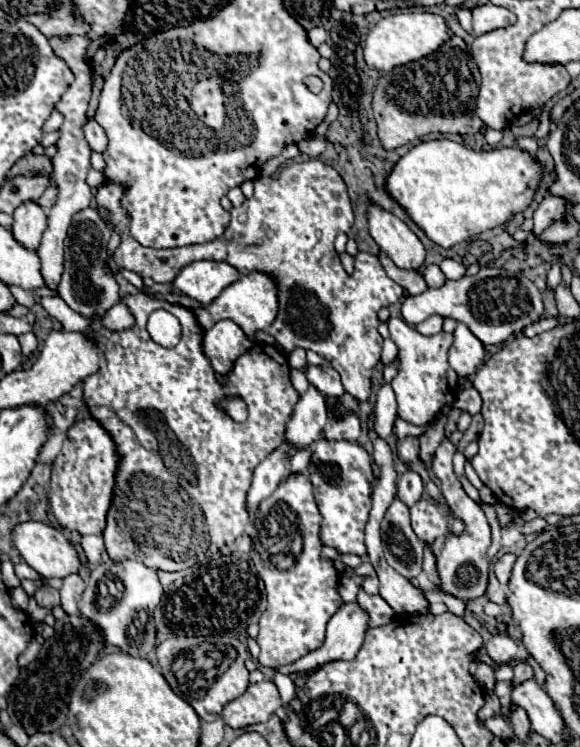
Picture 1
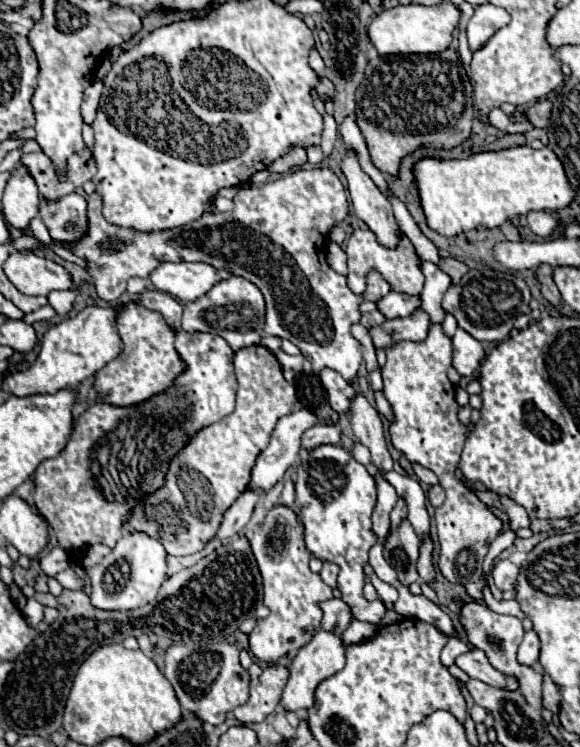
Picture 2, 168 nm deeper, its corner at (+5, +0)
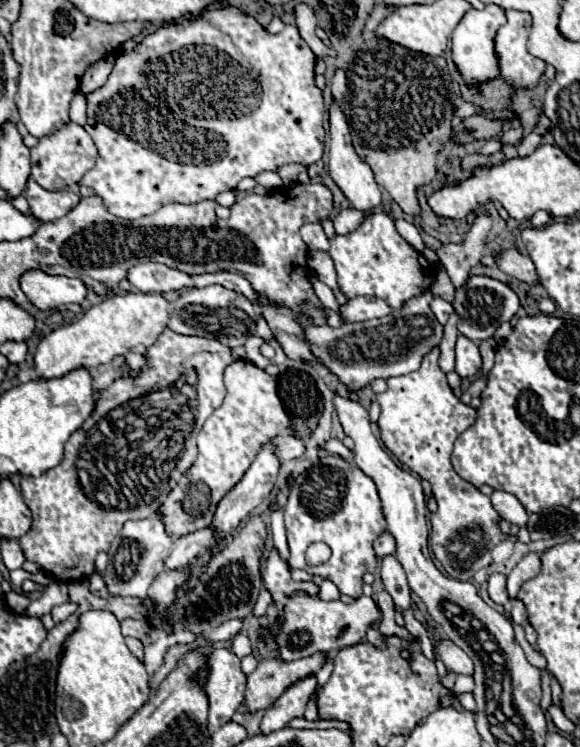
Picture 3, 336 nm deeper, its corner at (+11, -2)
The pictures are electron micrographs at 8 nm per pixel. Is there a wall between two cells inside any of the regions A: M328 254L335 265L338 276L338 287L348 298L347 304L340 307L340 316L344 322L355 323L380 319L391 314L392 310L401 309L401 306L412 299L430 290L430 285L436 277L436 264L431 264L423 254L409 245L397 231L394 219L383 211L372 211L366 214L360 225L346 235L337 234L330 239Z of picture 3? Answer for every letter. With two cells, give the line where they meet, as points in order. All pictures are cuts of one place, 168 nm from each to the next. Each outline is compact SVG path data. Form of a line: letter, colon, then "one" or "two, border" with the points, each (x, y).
A: two, border (348, 298), (357, 295), (378, 296), (391, 310)

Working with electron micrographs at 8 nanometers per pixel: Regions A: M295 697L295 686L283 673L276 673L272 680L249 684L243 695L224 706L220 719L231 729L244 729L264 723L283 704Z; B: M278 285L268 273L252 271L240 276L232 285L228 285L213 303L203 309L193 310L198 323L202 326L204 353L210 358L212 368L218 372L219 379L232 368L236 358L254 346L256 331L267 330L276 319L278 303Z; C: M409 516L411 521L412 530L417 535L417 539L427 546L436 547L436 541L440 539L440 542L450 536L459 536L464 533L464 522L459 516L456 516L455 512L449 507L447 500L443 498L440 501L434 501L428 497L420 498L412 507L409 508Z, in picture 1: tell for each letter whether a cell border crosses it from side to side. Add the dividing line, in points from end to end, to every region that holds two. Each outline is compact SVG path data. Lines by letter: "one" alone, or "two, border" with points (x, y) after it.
A: two, border (271, 680), (278, 692), (283, 703)
B: two, border (204, 331), (218, 320), (229, 318), (252, 339)
C: one

